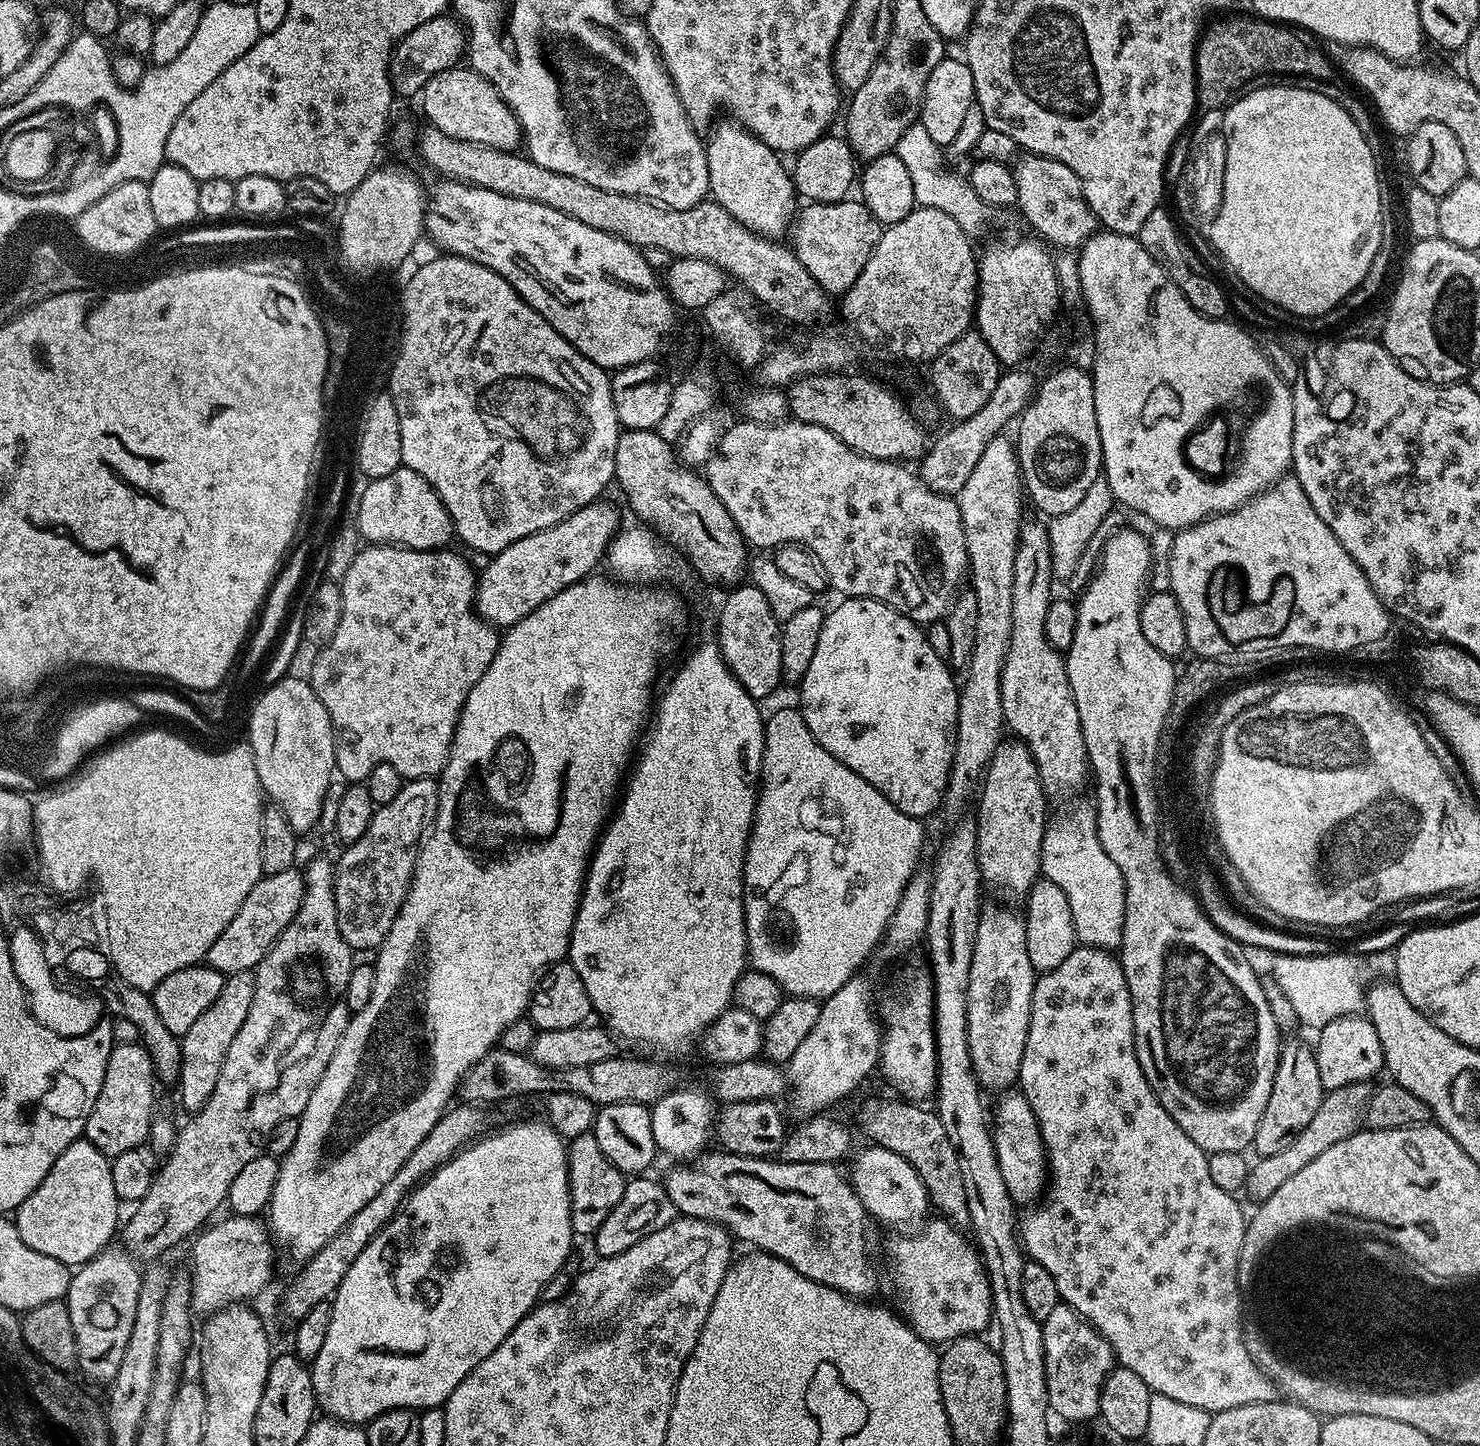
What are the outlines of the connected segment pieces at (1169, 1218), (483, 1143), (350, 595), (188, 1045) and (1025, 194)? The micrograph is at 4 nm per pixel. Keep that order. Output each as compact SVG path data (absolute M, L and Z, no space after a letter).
M1077 946L1069 957L1066 958L1060 966L1055 966L1049 972L1041 972L1037 975L1036 985L1034 986L1034 994L1032 995L1032 1005L1030 1006L1030 1026L1026 1034L1026 1050L1022 1054L1022 1066L1020 1067L1020 1078L1018 1081L1019 1091L1023 1092L1026 1102L1030 1102L1030 1110L1034 1110L1036 1121L1040 1127L1042 1134L1042 1142L1044 1143L1044 1154L1048 1158L1048 1179L1046 1181L1046 1191L1042 1199L1035 1206L1029 1207L1028 1212L1019 1217L1018 1235L1021 1245L1026 1253L1027 1259L1038 1262L1042 1266L1046 1266L1046 1270L1054 1277L1054 1286L1058 1286L1058 1294L1063 1303L1069 1304L1083 1320L1088 1321L1096 1327L1106 1338L1106 1342L1110 1342L1112 1353L1115 1354L1118 1364L1122 1367L1134 1370L1138 1377L1146 1382L1146 1386L1152 1394L1157 1396L1165 1396L1166 1398L1174 1398L1177 1402L1186 1402L1186 1406L1198 1406L1198 1410L1206 1410L1210 1413L1221 1412L1222 1410L1234 1410L1234 1406L1246 1406L1247 1404L1257 1404L1258 1402L1274 1402L1278 1399L1278 1385L1271 1375L1257 1361L1253 1360L1248 1343L1244 1340L1244 1325L1242 1323L1242 1305L1240 1302L1240 1287L1236 1281L1236 1271L1238 1270L1238 1258L1242 1250L1242 1242L1244 1241L1244 1230L1246 1227L1246 1212L1240 1209L1240 1204L1235 1195L1226 1190L1222 1190L1210 1179L1210 1166L1208 1165L1208 1156L1194 1142L1194 1138L1190 1138L1190 1134L1186 1134L1186 1130L1182 1130L1182 1126L1178 1126L1178 1122L1174 1122L1174 1118L1170 1118L1170 1114L1162 1106L1162 1102L1154 1094L1154 1090L1150 1086L1150 1082L1146 1082L1146 1074L1142 1074L1142 1066L1138 1062L1138 1054L1136 1053L1136 1043L1134 1042L1134 1022L1132 1021L1132 999L1130 998L1130 990L1128 989L1128 979L1124 976L1124 971L1120 965L1119 959L1109 949L1106 948L1089 948L1087 946Z
M547 1119L520 1120L509 1128L500 1128L497 1132L489 1131L479 1139L457 1152L438 1170L434 1170L422 1183L416 1185L408 1197L403 1209L387 1224L381 1232L368 1243L366 1250L354 1258L354 1266L346 1270L346 1278L338 1286L330 1303L332 1314L330 1326L326 1332L326 1342L322 1350L318 1350L315 1360L311 1361L312 1381L316 1391L316 1403L324 1408L329 1417L342 1420L346 1424L364 1426L383 1412L395 1408L411 1408L423 1410L439 1408L450 1394L486 1358L486 1354L494 1354L498 1346L522 1322L522 1318L541 1299L540 1291L559 1274L572 1252L572 1177L570 1175L570 1148L565 1137L553 1130Z
M369 543L361 547L354 562L350 562L350 570L346 570L343 580L339 581L342 594L342 618L338 618L338 630L334 630L334 638L327 648L320 649L318 658L312 663L310 683L314 694L318 694L318 702L326 706L326 714L332 723L332 735L336 738L336 772L345 776L348 782L363 782L379 764L389 764L402 774L405 781L427 780L439 777L448 761L448 751L454 738L456 721L460 711L478 678L486 674L486 666L494 658L496 648L500 644L500 636L493 625L480 619L474 611L476 602L477 573L456 552L449 550L429 550L419 552L416 548L406 548L394 544Z
M233 972L225 979L222 991L210 1007L200 1015L194 1026L179 1037L180 1042L180 1104L185 1113L195 1114L200 1111L214 1094L214 1086L218 1086L218 1076L222 1074L222 1064L226 1062L226 1052L230 1050L230 1042L238 1030L242 1030L242 1022L246 1022L246 1014L250 1014L250 1002L254 1002L254 986L256 973Z
M1024 154L1015 161L1012 173L1014 186L1018 186L1015 207L1020 208L1025 222L1041 241L1057 244L1060 250L1076 250L1097 232L1096 216L1086 202L1082 182L1070 166L1062 166L1062 162L1051 160L1049 156Z

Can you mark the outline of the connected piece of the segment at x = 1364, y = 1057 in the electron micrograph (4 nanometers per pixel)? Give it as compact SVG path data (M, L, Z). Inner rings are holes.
M1367 1015L1343 1016L1319 1029L1320 1036L1314 1043L1321 1084L1326 1090L1371 1081L1384 1068L1382 1041Z

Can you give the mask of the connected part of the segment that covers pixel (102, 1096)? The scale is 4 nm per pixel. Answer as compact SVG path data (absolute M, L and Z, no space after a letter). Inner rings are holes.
M113 1043L110 1058L106 1062L102 1090L98 1090L94 1110L90 1110L90 1118L84 1127L86 1139L98 1146L98 1150L102 1150L102 1154L109 1158L141 1147L148 1139L154 1113L157 1111L156 1084L158 1077L143 1043Z

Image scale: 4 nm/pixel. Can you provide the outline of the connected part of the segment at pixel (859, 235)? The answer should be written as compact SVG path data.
M845 198L838 202L818 202L817 204L808 202L797 211L790 225L790 237L792 236L790 247L795 252L798 262L802 262L806 270L810 270L810 278L814 278L818 286L822 286L829 294L835 294L835 292L843 294L856 284L858 274L862 274L874 246L878 246L881 231L881 224L859 199Z

